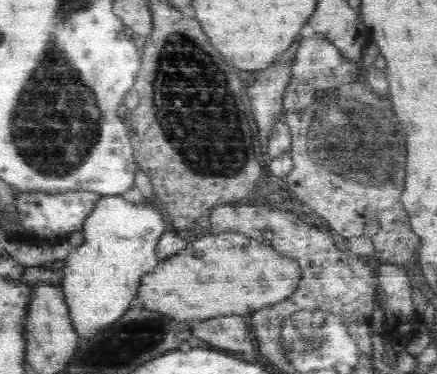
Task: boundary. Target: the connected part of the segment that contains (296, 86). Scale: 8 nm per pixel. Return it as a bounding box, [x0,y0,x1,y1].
[282,32,360,113]

